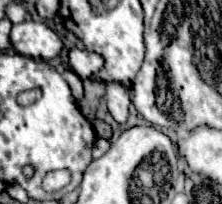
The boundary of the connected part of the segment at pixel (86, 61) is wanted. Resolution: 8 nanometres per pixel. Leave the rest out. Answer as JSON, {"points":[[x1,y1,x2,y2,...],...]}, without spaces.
{"points":[[72,48,68,50,68,62,70,62,70,68,84,80,84,78,90,78,90,74,98,72,104,64,102,56,94,54,94,52,88,52,88,50,80,50,80,48]]}

